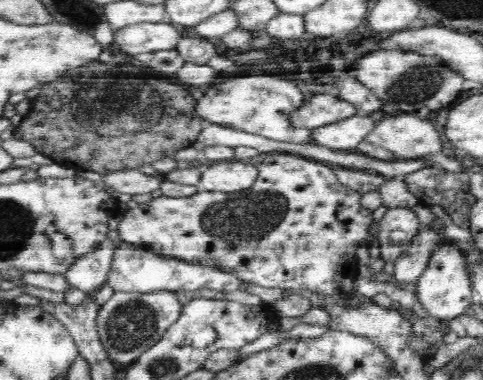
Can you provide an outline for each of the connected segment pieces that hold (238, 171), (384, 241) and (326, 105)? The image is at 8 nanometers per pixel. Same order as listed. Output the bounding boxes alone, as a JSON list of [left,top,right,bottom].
[[196,162,258,192],[378,207,421,263],[289,94,357,131]]

